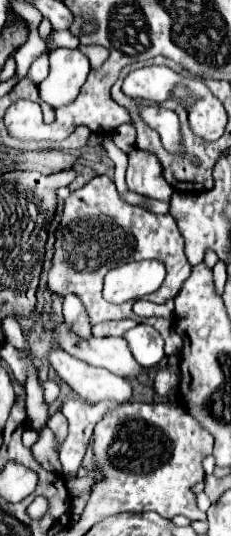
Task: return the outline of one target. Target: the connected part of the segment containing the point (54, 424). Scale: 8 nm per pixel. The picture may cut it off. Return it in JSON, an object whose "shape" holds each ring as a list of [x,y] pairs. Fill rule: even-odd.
{"shape":[[[56,411],[56,413],[50,417],[48,427],[54,431],[54,435],[56,435],[56,439],[58,439],[58,447],[60,447],[60,443],[66,439],[66,431],[68,431],[66,417],[64,417],[60,411]]]}

